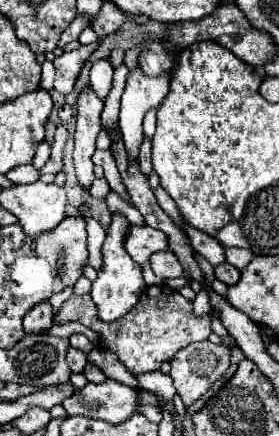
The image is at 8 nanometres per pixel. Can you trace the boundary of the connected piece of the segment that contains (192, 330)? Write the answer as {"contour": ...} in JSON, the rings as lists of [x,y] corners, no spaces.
{"contour":[[[166,285],[146,287],[132,311],[128,311],[128,315],[124,315],[120,321],[112,323],[104,323],[96,317],[96,305],[90,295],[72,295],[68,301],[64,301],[60,313],[54,317],[56,325],[70,321],[78,321],[96,331],[102,339],[102,349],[114,351],[134,377],[140,373],[158,371],[160,365],[164,361],[170,361],[176,351],[194,341],[204,341],[212,333],[210,313],[204,317],[194,317],[192,301],[184,299],[176,289],[170,289]]]}

